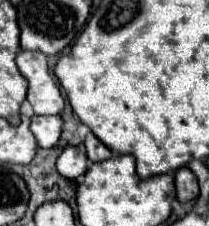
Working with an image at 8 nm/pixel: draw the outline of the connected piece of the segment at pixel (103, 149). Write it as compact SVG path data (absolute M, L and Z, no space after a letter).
M94 133L86 135L84 147L86 147L86 155L88 155L90 161L104 161L104 159L112 157L112 151Z

